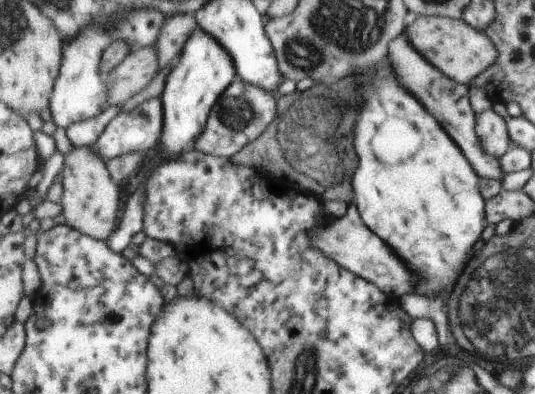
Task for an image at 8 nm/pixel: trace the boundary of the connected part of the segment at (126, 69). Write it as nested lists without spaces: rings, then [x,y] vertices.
[[[142,47],[131,53],[115,68],[109,78],[108,105],[121,106],[127,99],[146,89],[159,73],[156,47]]]

